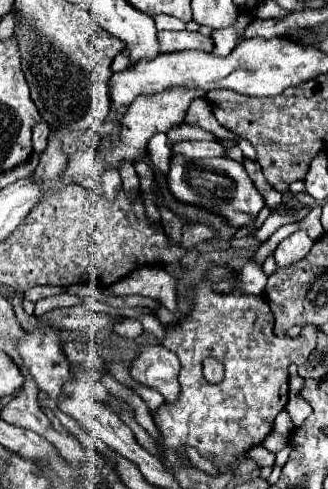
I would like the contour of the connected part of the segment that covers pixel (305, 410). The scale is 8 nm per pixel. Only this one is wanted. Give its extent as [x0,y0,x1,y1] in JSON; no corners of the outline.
[286,393,312,427]

